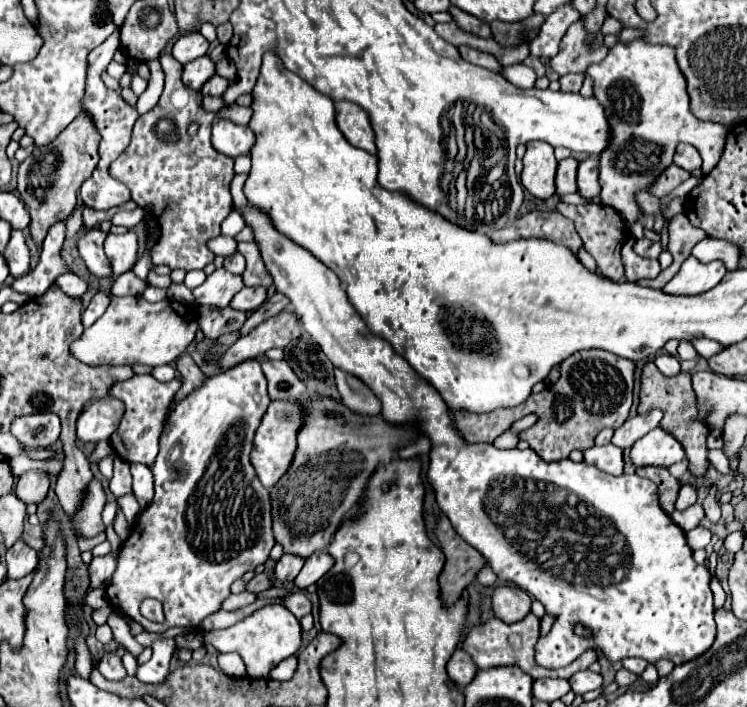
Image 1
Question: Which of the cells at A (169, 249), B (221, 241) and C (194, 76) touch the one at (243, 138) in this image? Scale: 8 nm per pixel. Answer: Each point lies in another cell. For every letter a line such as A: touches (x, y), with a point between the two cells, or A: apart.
A: touches (214, 147)
B: apart
C: apart

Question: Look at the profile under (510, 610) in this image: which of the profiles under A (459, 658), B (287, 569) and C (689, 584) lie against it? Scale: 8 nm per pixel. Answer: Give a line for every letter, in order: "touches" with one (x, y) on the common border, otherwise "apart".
A: apart
B: apart
C: touches (522, 589)

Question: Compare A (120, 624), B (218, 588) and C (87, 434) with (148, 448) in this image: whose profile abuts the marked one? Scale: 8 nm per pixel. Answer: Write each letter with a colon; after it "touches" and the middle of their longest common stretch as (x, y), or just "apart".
A: apart
B: touches (159, 438)
C: touches (123, 412)

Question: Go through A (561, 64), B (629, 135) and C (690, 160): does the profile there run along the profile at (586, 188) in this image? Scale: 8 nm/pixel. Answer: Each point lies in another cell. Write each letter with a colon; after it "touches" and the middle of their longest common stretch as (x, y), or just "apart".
A: apart
B: touches (598, 176)
C: apart

